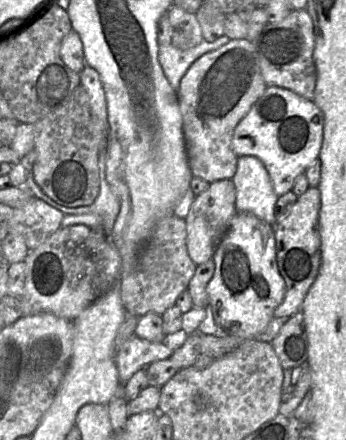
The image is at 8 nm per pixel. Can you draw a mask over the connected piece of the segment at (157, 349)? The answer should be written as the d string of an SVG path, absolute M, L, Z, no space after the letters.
M138 336L131 337L115 355L120 382L125 384L138 370L146 368L155 361L170 358L178 347L180 346L169 346L166 339L150 342Z

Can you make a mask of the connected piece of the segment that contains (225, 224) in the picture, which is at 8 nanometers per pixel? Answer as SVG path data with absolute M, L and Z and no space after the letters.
M231 179L212 182L204 192L195 196L185 222L187 251L196 266L212 260L236 213L236 190Z

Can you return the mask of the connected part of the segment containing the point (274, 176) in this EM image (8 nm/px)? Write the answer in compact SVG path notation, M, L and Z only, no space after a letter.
M268 86L236 126L231 145L238 158L254 156L264 164L274 192L279 197L292 189L295 179L309 165L318 161L323 126L323 114L313 100L286 88Z

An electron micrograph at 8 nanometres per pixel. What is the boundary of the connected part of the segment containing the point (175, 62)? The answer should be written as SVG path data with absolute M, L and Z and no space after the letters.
M223 35L213 42L203 40L200 44L187 50L180 50L172 44L160 46L158 49L158 62L164 72L165 77L174 91L177 92L181 78L189 67L203 54L216 50L228 43L230 38Z

